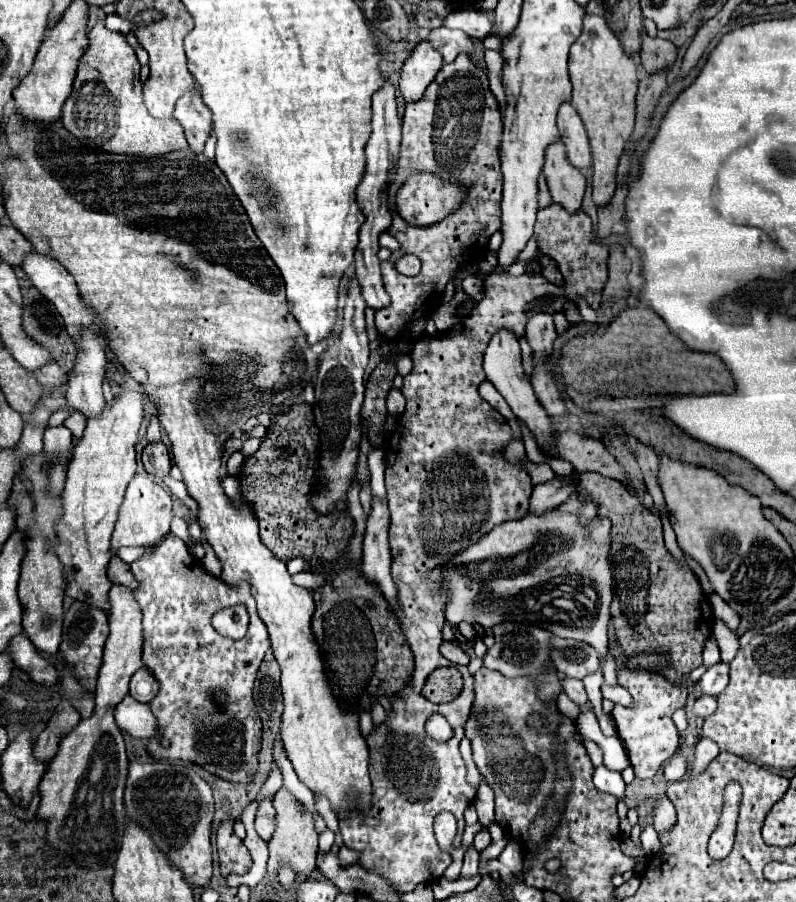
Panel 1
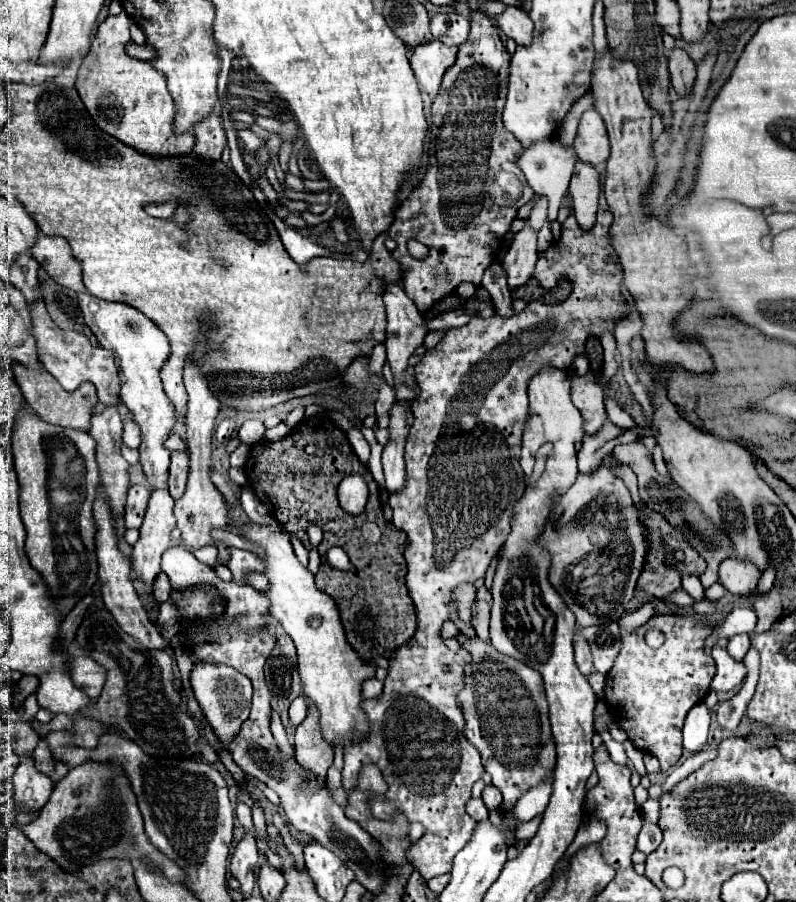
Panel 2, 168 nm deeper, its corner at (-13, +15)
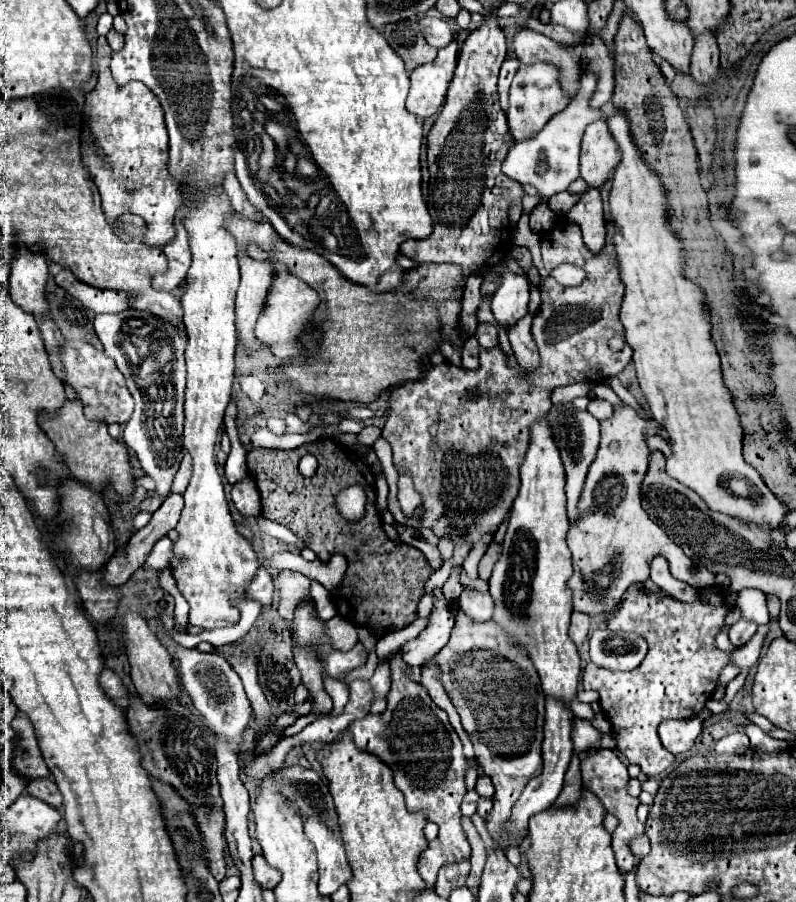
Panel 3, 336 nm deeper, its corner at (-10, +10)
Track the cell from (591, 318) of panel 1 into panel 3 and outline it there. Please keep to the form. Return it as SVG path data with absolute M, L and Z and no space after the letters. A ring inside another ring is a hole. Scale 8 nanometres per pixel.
M598 398L590 401L588 404L588 412L590 412L594 418L598 418L598 420L606 420L606 418L610 418L610 416L614 414L612 404L606 402L606 400L598 400Z

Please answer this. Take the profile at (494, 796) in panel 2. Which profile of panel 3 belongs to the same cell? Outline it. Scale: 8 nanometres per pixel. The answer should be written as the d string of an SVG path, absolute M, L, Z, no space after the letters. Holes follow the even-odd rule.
M486 774L478 776L478 780L476 780L476 792L480 796L486 796L486 798L494 796L494 786L492 786L492 782L490 782L490 778Z

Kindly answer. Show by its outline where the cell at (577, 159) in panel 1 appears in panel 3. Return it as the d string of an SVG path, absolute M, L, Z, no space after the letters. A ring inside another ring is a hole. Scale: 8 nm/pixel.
M604 120L592 122L582 138L580 150L580 176L592 188L600 188L620 164L620 148L614 142Z

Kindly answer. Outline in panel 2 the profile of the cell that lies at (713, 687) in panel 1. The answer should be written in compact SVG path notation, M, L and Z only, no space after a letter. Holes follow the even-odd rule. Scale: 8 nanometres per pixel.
M741 633L741 635L735 635L729 639L729 645L727 645L727 651L729 655L735 659L735 661L741 661L745 657L745 653L749 651L749 635L747 633Z

